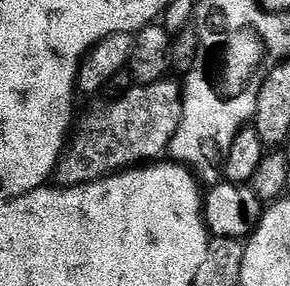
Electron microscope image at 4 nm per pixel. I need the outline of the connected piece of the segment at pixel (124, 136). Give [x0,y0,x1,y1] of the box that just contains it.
[55,78,181,188]

